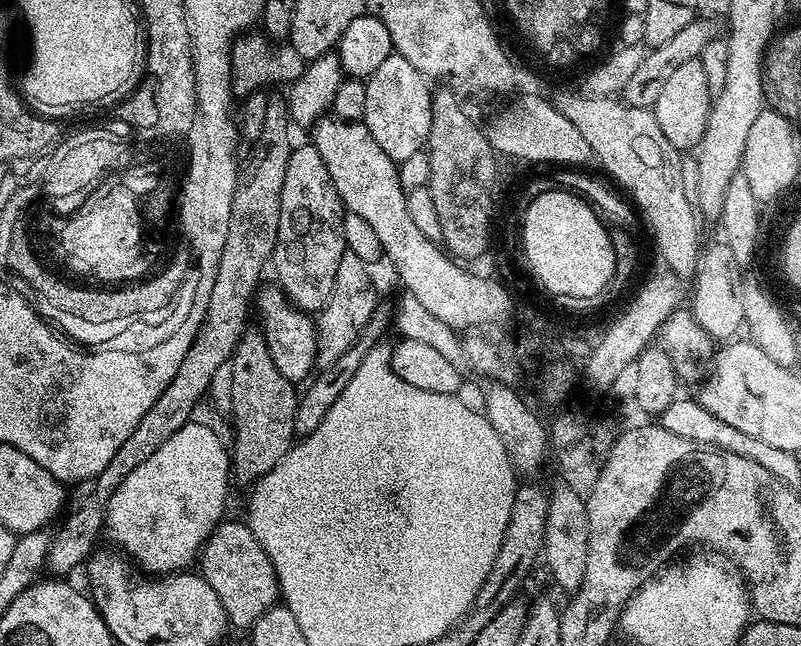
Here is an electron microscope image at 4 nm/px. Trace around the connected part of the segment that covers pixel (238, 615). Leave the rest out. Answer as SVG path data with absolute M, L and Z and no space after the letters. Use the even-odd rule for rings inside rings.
M225 519L212 532L198 557L198 572L204 581L218 594L222 606L228 611L228 623L244 630L251 629L266 610L277 607L281 599L280 582L274 566L262 550L258 538L247 523ZM200 564L200 568L199 568Z

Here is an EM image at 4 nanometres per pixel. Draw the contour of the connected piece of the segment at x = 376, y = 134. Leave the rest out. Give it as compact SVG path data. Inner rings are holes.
M395 54L386 58L386 62L382 62L382 66L378 66L378 70L374 70L374 74L368 77L366 114L362 122L370 130L374 142L378 142L378 146L382 146L382 150L386 150L386 154L392 160L399 162L410 158L410 154L421 151L427 145L432 121L432 93L433 89L425 76L418 70L414 70L414 66L410 66L410 62L406 62L406 58Z

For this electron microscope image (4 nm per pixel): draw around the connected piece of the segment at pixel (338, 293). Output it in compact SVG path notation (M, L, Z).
M345 251L342 263L338 266L338 278L334 278L334 294L330 294L330 302L315 317L316 321L316 341L318 350L316 351L316 363L321 369L329 368L354 342L360 339L360 331L370 322L370 314L378 306L376 300L376 288L372 285L372 276L369 265L365 264L358 254Z

